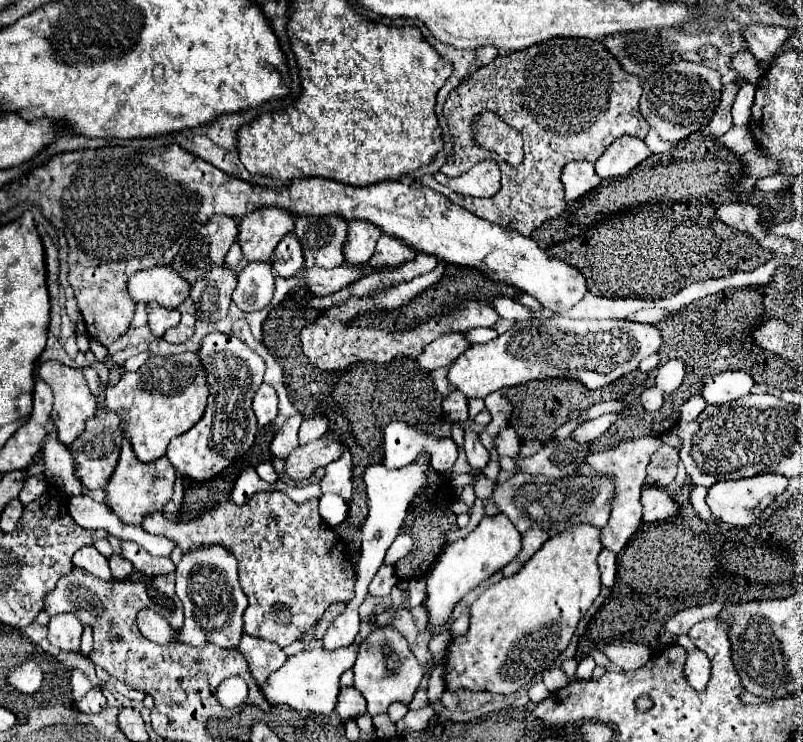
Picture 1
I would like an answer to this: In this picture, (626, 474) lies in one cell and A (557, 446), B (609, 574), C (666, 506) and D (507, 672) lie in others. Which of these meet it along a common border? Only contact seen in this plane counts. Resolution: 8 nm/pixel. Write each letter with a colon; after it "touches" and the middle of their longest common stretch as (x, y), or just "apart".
A: touches (584, 456)
B: touches (610, 549)
C: touches (641, 503)
D: touches (600, 538)

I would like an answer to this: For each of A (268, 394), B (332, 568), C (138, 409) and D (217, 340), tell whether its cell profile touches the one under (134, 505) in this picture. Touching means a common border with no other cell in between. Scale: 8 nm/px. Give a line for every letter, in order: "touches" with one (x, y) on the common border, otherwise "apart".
A: apart
B: touches (151, 514)
C: touches (135, 454)
D: touches (171, 464)

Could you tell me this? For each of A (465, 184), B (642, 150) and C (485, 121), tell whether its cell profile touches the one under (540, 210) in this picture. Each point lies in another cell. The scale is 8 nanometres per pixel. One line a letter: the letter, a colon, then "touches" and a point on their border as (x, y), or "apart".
A: touches (464, 173)
B: touches (615, 140)
C: touches (509, 127)

